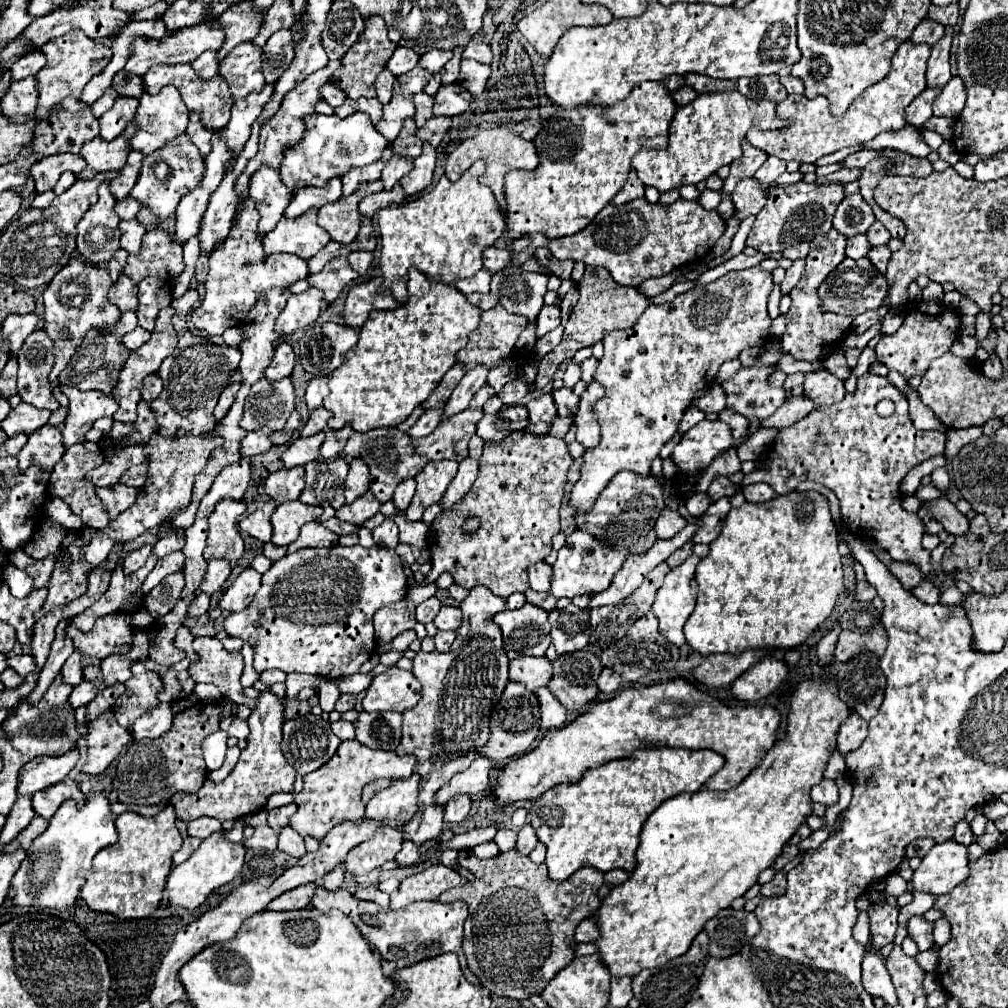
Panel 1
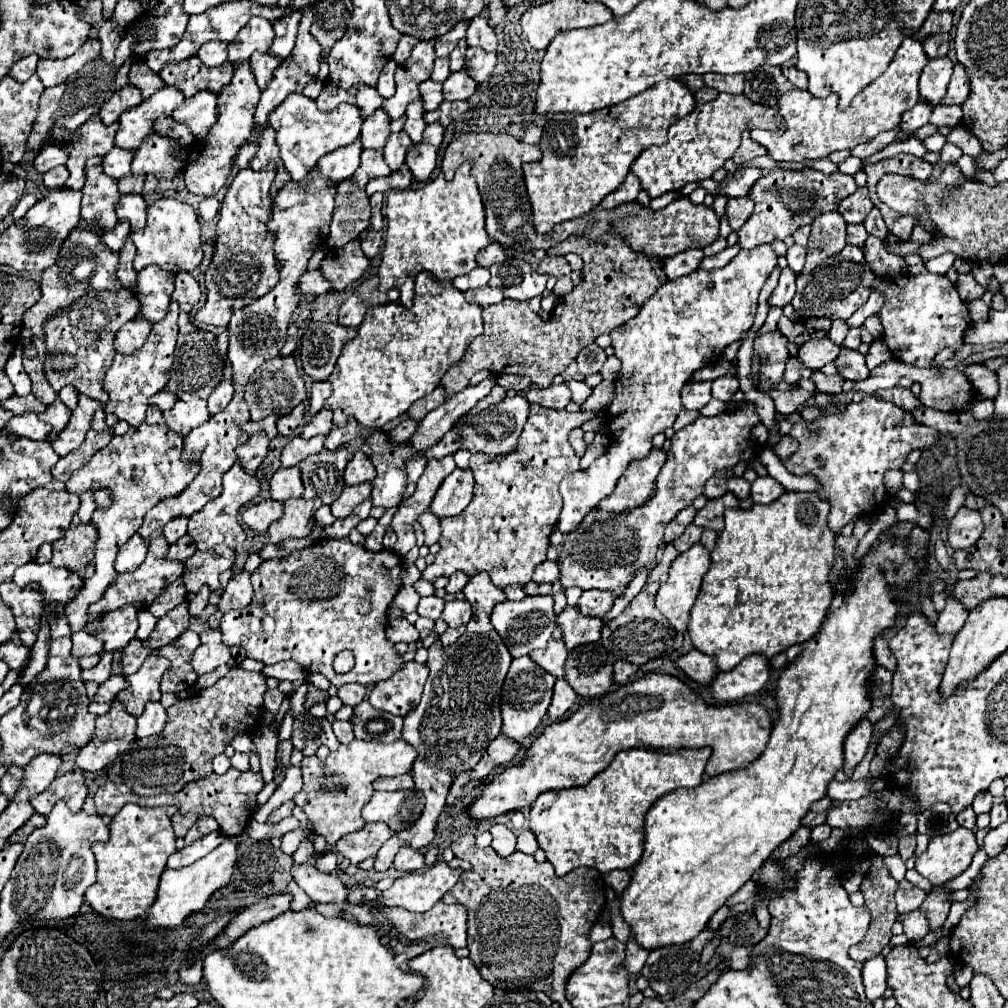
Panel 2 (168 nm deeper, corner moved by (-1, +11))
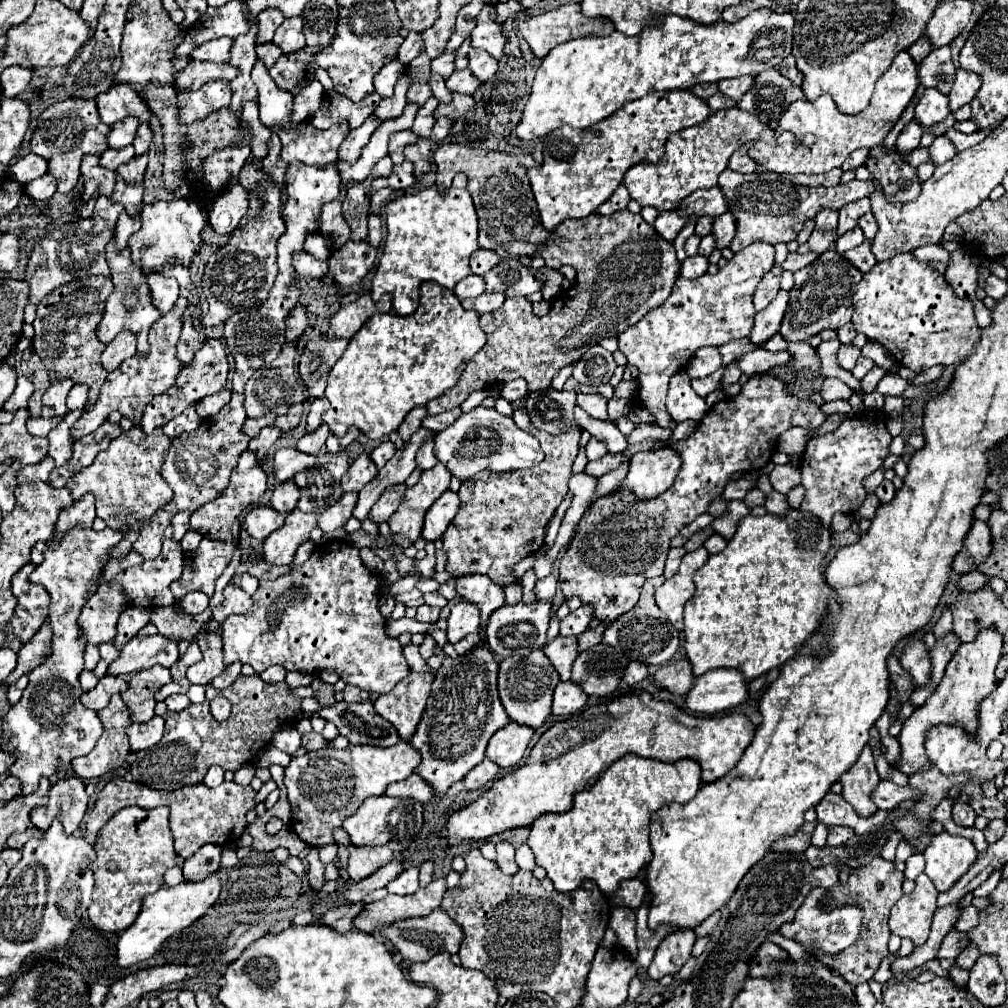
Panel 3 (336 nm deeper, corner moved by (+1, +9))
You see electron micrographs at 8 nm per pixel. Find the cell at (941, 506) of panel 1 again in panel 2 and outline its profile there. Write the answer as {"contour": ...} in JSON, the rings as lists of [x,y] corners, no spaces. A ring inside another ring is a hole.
{"contour":[[[960,507],[948,525],[948,543],[952,549],[966,549],[974,545],[976,539],[980,539],[982,531],[984,525],[980,513],[968,507]]]}

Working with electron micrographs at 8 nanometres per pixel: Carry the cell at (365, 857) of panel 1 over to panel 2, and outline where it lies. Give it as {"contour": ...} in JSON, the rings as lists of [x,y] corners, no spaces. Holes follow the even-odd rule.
{"contour":[[[366,823],[360,831],[344,835],[336,843],[336,851],[342,857],[350,859],[354,865],[358,865],[360,861],[376,855],[390,835],[392,829],[388,829],[386,823]]]}

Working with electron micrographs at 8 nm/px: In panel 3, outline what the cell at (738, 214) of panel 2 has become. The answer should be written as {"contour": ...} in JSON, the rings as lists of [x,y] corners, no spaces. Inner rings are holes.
{"contour":[[[724,213],[722,217],[716,217],[714,223],[712,223],[712,231],[714,235],[714,249],[724,249],[730,245],[734,233],[736,233],[736,225],[734,225],[734,217],[730,213]]]}

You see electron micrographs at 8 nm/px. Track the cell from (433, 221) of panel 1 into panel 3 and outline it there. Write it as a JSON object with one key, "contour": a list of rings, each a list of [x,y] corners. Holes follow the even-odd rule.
{"contour":[[[458,173],[450,189],[442,195],[436,187],[428,187],[416,195],[404,195],[386,205],[386,243],[384,251],[372,281],[372,299],[378,301],[384,293],[392,295],[392,307],[396,315],[412,315],[420,301],[420,285],[422,281],[436,281],[446,289],[454,289],[458,281],[470,275],[468,259],[478,249],[478,217],[472,205],[472,197],[466,189],[466,175]]]}

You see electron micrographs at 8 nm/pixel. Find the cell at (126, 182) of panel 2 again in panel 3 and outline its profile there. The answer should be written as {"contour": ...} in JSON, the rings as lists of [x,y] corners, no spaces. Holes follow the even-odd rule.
{"contour":[[[144,153],[142,157],[134,157],[130,163],[122,165],[116,173],[120,173],[128,183],[142,183],[144,171],[146,171],[146,163],[148,163],[148,155]]]}

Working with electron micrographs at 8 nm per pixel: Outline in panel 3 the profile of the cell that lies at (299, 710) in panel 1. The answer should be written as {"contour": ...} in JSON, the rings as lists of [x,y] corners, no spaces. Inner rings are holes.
{"contour":[[[316,679],[312,683],[312,689],[314,689],[314,697],[318,699],[318,703],[322,707],[330,707],[330,705],[336,703],[336,699],[334,699],[334,685],[328,685],[328,683]]]}

